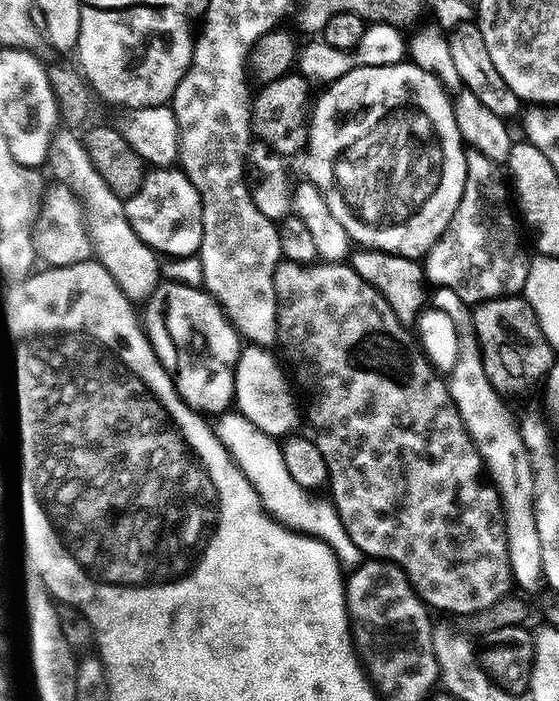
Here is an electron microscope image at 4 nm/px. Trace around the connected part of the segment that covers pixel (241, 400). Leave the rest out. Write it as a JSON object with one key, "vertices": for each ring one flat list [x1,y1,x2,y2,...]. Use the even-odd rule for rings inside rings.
{"vertices":[[248,348,243,351,237,364,237,369,243,373,236,375,234,402,241,415,254,422,264,433,278,438,289,435,297,429,295,426,298,422,298,402,281,366,267,352,269,351,264,348],[244,371,250,371,248,374,250,386,245,384]]}

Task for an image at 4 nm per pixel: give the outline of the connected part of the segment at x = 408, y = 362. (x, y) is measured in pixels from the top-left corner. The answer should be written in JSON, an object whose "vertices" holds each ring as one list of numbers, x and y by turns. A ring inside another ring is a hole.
{"vertices":[[390,310,390,318,380,318,380,330,364,332,364,336,356,340,352,350,356,368,388,380,394,388,440,388,446,383,445,377,435,372,437,369,421,348,417,337,406,330,406,326,398,326,398,321,394,310]]}

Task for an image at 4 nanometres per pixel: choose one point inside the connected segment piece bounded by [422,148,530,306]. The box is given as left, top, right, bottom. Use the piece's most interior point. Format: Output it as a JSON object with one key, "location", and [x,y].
{"location":[481,256]}

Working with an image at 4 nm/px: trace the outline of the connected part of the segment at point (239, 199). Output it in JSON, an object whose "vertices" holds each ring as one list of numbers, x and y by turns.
{"vertices":[[224,148,215,156,216,153,202,164,204,210,211,221,198,253,200,268,204,271,202,284,216,297,236,331,249,345,271,346,276,336,281,335,274,290,274,270,282,259,281,229,254,206,249,185,244,185,245,157,232,148]]}

